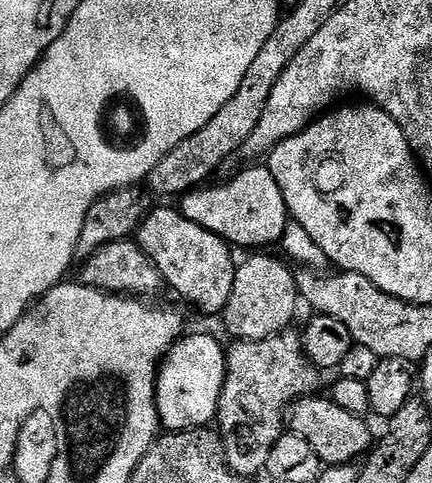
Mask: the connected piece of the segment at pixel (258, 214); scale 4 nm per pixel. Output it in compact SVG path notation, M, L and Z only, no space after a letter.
M268 167L245 168L242 172L235 173L233 180L226 184L216 184L195 188L180 197L180 212L191 222L195 222L195 226L211 230L211 234L222 236L238 249L265 250L268 249L265 248L268 244L276 245L283 240L291 217L283 198L283 190L279 190L279 182L275 182Z

